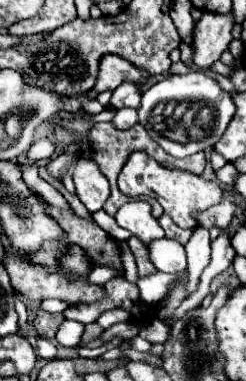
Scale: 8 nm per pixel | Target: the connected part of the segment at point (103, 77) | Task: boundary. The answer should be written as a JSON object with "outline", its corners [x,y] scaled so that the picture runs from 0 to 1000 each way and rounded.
{"outline":[[[423,144],[407,155],[407,181],[398,181],[398,202],[390,202],[390,223],[382,239],[463,239],[496,213],[545,213],[569,218],[585,213],[602,197],[553,186],[537,171],[520,171],[520,160],[504,160],[496,150],[472,144]]]}

